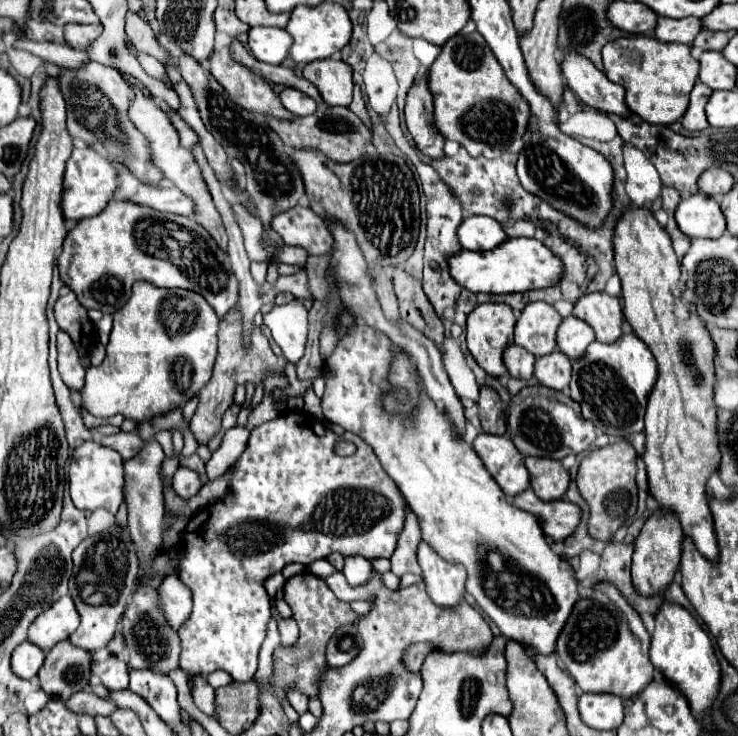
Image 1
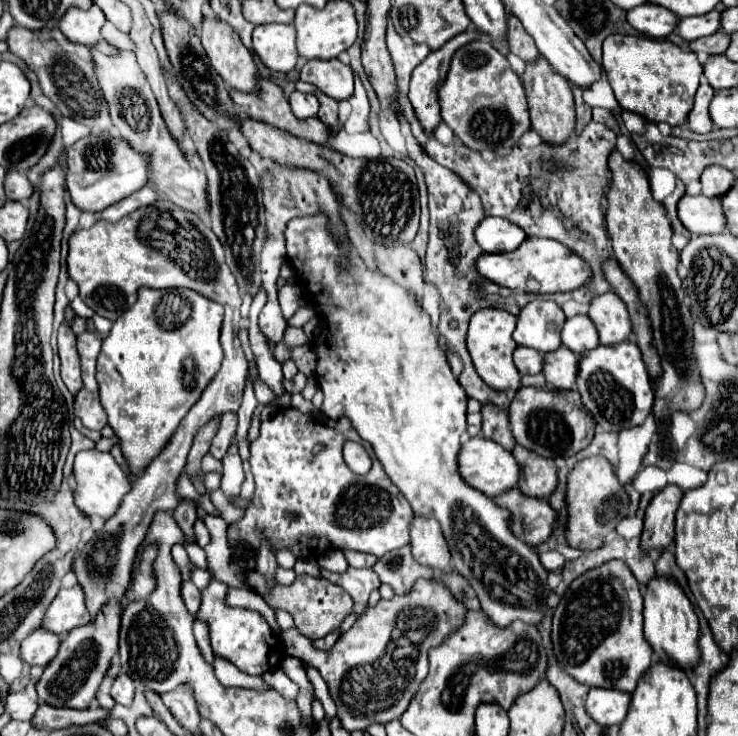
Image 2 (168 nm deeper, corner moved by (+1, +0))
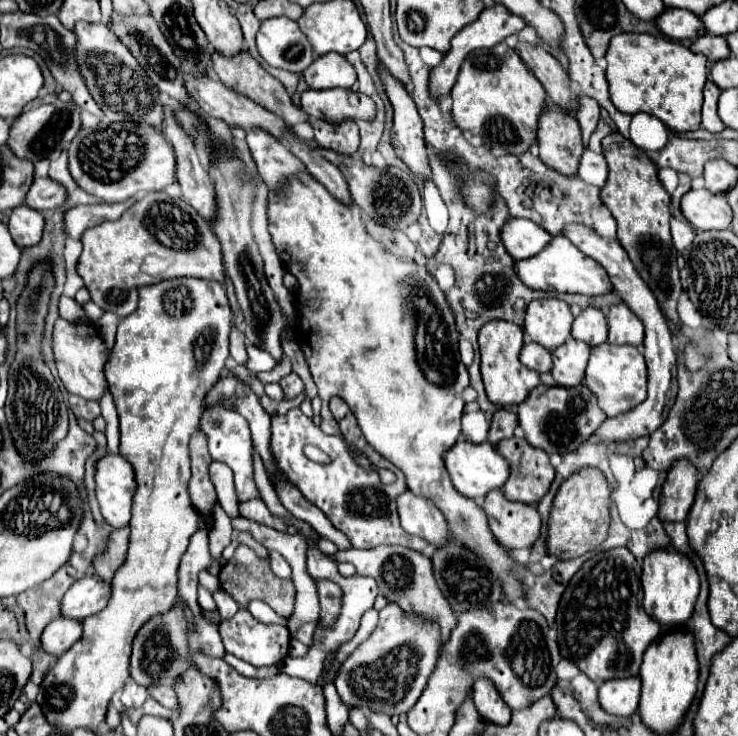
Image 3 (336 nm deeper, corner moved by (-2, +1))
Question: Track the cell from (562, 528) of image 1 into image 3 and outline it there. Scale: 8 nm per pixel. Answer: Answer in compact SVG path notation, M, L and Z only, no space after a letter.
M500 490L486 494L482 506L488 518L488 528L500 546L530 548L540 536L540 514L534 506L510 502Z

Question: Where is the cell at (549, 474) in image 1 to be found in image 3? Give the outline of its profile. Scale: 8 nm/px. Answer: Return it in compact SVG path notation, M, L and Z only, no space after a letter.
M516 436L498 442L496 450L510 464L510 478L502 486L504 496L516 502L536 504L554 480L548 454Z

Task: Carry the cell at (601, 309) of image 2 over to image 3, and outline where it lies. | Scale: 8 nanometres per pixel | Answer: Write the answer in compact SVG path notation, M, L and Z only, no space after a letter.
M624 302L612 306L608 312L608 342L632 346L642 346L644 342L644 326Z

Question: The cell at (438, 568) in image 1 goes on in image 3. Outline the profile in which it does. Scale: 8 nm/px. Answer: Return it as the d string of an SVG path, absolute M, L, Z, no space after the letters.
M406 490L396 500L400 524L408 534L424 538L432 546L442 546L448 536L448 522L432 500Z

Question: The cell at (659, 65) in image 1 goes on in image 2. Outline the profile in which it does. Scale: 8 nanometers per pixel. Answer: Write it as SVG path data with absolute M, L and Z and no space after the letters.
M609 35L603 41L603 69L607 79L615 91L615 99L621 109L643 115L647 121L653 123L669 123L669 125L683 125L687 115L693 107L693 97L699 87L699 79L703 75L703 67L697 61L697 53L683 51L679 45L667 39L649 39L649 37L633 37L633 35Z

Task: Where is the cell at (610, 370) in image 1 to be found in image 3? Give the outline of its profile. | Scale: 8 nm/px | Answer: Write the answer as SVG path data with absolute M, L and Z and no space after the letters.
M608 342L592 348L586 368L586 384L598 396L598 404L606 416L618 416L632 410L646 398L646 362L642 352L634 346L614 346Z

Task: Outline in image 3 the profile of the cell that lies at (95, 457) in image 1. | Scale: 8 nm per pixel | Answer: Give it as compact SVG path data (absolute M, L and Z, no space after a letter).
M106 454L96 464L96 498L102 516L112 528L124 528L130 522L136 478L132 464L120 454Z

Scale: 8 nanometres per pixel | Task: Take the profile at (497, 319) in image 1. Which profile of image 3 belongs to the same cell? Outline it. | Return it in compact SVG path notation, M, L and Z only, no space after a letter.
M494 320L488 322L478 336L478 344L480 344L480 354L482 354L482 378L484 378L484 388L488 394L488 400L494 402L496 406L512 406L512 404L520 404L526 400L526 396L530 394L530 390L534 390L540 384L540 374L526 368L520 362L520 350L524 346L524 332L520 326L514 326L512 322L502 322L502 320Z

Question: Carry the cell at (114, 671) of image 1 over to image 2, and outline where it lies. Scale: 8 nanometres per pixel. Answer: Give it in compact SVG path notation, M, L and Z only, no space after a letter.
M121 673L115 677L113 681L113 687L111 687L111 697L115 699L115 703L121 703L121 705L131 705L133 701L133 693L135 693L135 683L129 675Z

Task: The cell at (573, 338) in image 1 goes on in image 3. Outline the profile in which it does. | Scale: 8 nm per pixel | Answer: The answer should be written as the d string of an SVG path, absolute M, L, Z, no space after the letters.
M594 306L584 308L582 314L572 324L572 336L590 346L604 344L608 338L608 324L604 312Z

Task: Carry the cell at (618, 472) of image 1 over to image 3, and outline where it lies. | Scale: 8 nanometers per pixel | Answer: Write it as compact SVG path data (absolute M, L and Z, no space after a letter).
M582 468L564 480L552 502L548 518L548 538L546 554L558 560L578 558L606 540L606 530L610 526L610 488L606 478L596 468Z

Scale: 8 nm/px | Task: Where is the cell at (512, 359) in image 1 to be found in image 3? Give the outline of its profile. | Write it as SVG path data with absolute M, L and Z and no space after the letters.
M528 342L522 348L520 362L536 372L550 372L552 370L552 352L540 346L538 342Z

